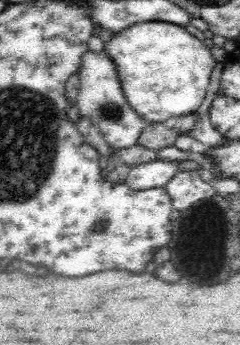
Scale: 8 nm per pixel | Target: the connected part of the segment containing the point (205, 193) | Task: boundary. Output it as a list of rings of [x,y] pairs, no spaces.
[[[199,171],[177,172],[165,183],[164,188],[169,194],[173,210],[179,212],[203,200],[211,200],[215,195],[213,186],[201,178]]]

